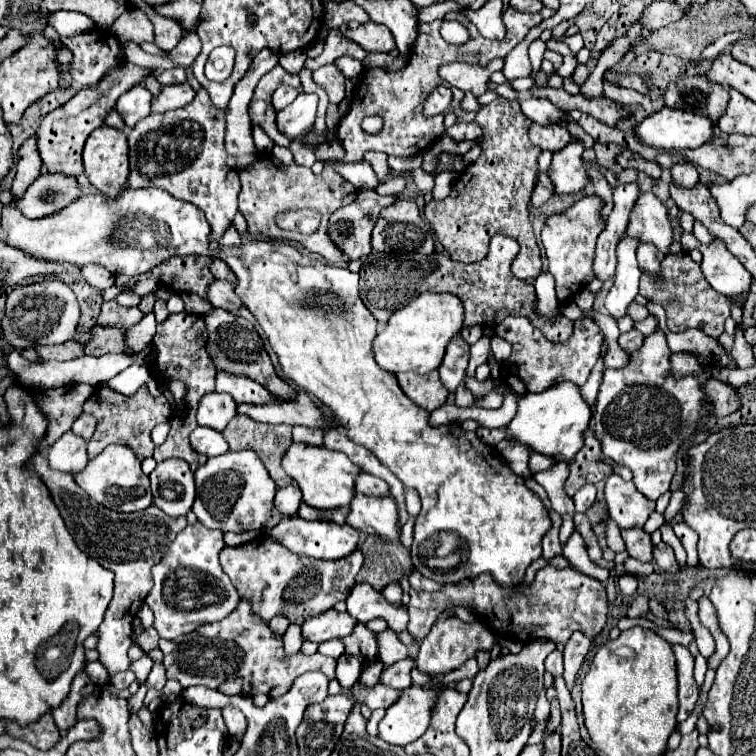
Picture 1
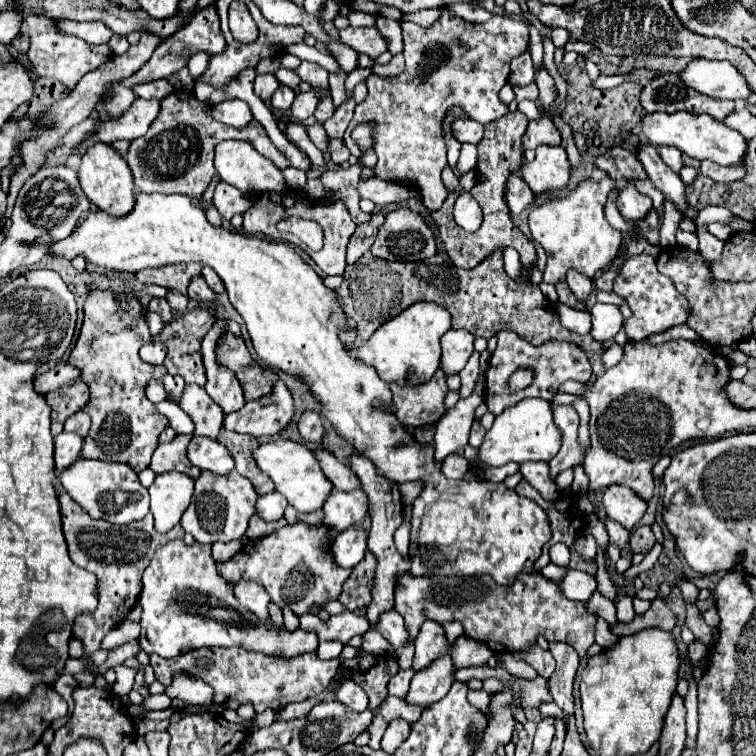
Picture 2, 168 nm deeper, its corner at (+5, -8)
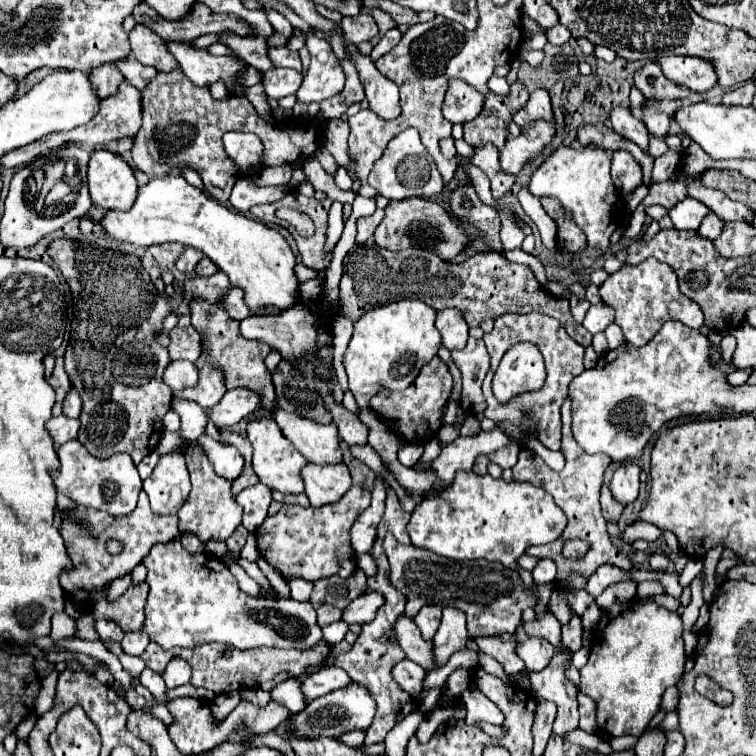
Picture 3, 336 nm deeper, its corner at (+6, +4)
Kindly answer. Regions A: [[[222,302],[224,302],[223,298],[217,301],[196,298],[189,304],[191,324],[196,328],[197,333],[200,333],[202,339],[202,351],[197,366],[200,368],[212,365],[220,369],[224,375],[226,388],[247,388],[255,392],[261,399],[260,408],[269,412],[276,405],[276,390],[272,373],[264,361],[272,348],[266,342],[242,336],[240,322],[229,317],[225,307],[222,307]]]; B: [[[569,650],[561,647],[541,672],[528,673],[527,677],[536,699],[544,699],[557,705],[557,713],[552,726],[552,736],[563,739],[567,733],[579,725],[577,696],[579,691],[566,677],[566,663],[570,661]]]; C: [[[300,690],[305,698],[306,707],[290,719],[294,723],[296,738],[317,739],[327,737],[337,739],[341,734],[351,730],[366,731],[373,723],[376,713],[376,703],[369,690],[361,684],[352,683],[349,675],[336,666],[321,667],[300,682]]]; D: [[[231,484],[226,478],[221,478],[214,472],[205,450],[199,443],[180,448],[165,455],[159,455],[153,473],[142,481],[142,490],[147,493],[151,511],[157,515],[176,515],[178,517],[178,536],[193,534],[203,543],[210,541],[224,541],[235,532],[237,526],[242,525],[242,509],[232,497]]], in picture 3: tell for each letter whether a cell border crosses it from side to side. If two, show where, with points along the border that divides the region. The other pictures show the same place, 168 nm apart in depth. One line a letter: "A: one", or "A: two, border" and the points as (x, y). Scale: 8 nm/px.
A: one
B: one
C: two, border (351, 683), (347, 683), (337, 689), (332, 689), (306, 703)
D: two, border (184, 449), (190, 489), (175, 513)

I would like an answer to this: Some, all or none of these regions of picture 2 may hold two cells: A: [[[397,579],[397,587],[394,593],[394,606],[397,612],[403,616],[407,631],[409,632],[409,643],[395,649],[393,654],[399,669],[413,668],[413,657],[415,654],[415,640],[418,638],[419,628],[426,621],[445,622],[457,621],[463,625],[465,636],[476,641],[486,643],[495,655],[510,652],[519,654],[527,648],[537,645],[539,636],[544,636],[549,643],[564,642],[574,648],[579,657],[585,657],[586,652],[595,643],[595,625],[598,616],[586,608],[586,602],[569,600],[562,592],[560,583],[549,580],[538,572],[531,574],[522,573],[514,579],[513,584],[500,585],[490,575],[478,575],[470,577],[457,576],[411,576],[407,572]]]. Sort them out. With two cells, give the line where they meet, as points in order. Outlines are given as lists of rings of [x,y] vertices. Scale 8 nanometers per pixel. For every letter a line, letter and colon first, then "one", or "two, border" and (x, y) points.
A: one

